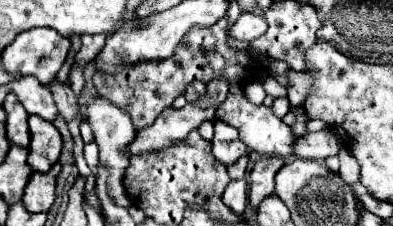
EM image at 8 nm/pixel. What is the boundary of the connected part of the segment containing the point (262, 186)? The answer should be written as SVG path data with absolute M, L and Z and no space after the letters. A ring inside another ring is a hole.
M263 157L251 169L251 187L249 187L249 205L257 209L259 203L275 191L275 173L283 165L281 159Z

